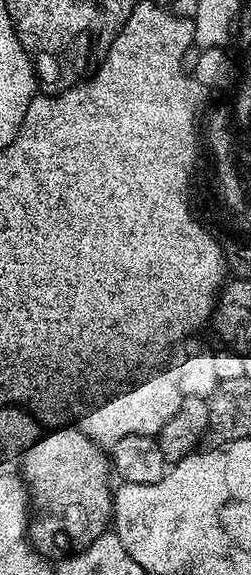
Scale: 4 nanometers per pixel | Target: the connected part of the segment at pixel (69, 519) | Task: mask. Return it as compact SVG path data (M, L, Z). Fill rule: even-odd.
M54 428L50 435L39 437L20 458L22 470L20 477L28 487L32 499L32 521L29 533L32 535L34 549L47 552L54 546L54 538L63 538L66 542L78 542L79 547L92 544L101 534L107 533L112 526L114 512L114 495L110 476L112 478L112 463L107 451L89 438L79 428Z

